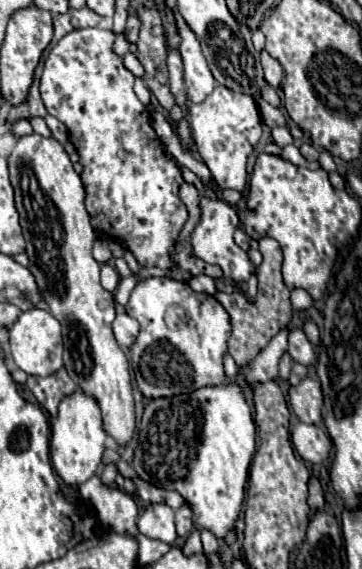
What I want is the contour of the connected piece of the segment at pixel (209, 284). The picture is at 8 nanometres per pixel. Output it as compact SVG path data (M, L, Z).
M195 275L187 283L191 285L193 291L203 291L203 293L209 293L209 295L215 295L215 291L217 291L215 281L211 277L207 277L207 275Z

